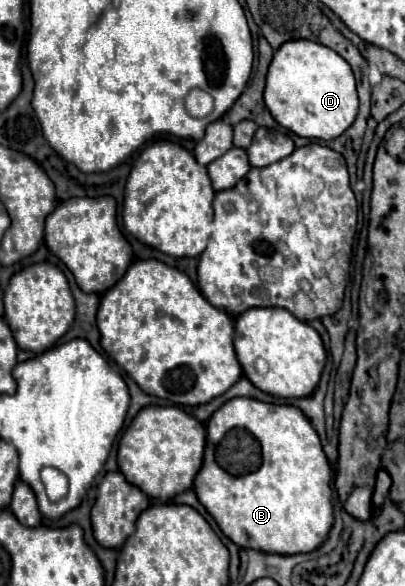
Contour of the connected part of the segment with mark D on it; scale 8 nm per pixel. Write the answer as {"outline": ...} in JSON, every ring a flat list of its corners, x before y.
{"outline":[[285,42,267,72,265,106,275,122,301,138,333,140,355,120,359,100,351,66,333,50,317,42]]}

